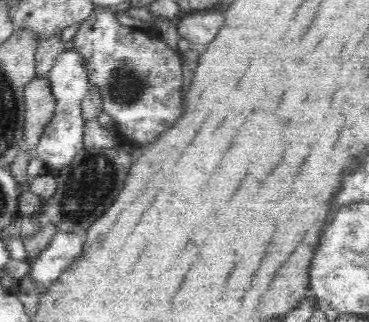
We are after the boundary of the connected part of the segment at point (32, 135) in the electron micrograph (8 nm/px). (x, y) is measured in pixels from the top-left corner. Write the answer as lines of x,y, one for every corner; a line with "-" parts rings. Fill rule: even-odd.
34,77
25,89
25,148
34,151
43,129
55,112
55,97
52,95
48,77

